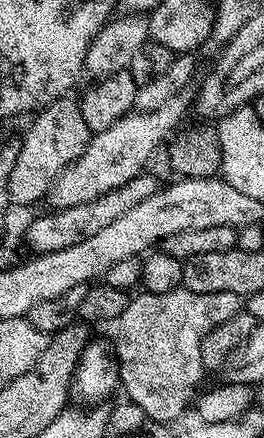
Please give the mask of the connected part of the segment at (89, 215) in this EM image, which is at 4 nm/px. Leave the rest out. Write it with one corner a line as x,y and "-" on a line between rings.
147,175
135,176
129,182
101,194
95,200
81,202
77,206
68,208
47,210
44,216
37,217
27,228
27,244
32,248
30,251
38,254
65,250
69,246
77,246
77,242
85,242
85,238
93,238
93,234
97,234
97,230
105,230
105,226
109,226
109,222
123,217
125,210
133,210
133,206
145,202
145,198
149,198
159,191
161,181
155,176

